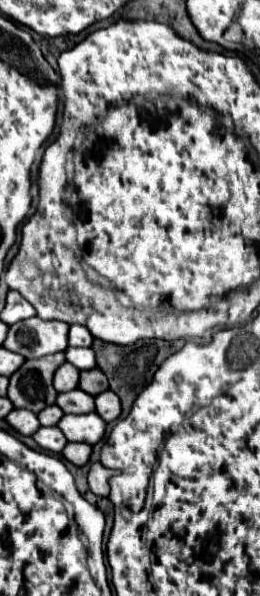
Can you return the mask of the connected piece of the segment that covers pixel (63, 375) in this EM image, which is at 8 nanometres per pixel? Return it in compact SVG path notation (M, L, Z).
M65 362L65 364L55 372L53 384L55 384L55 388L57 388L59 392L75 390L75 388L79 386L79 370L77 370L73 364Z

